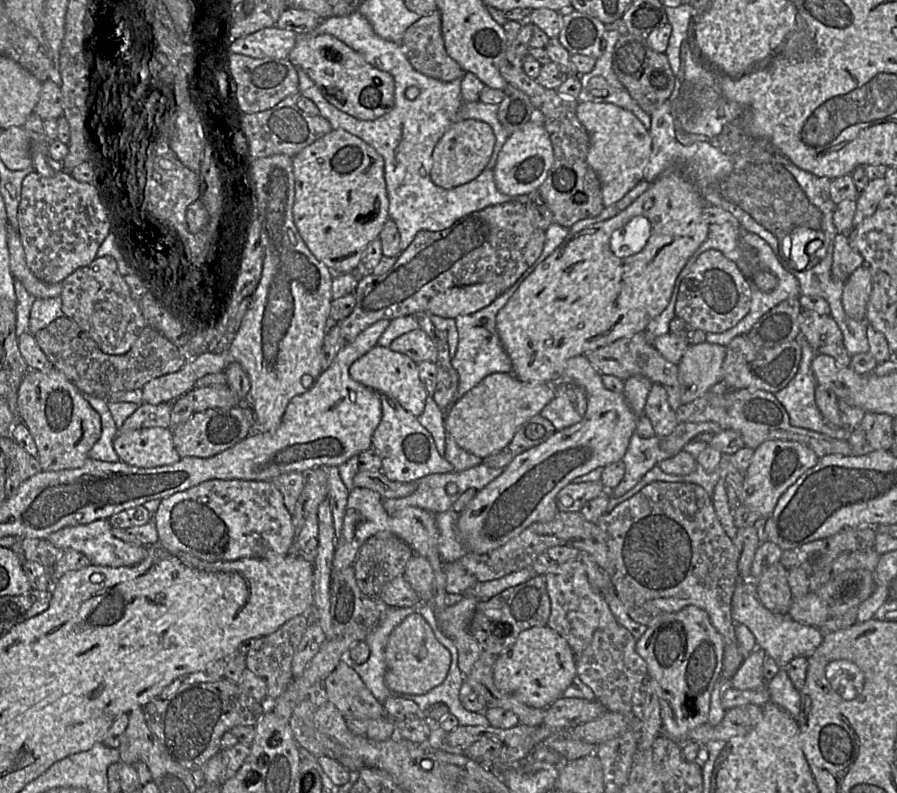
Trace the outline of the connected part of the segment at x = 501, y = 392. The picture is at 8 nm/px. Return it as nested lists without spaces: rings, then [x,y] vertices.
[[[494,373],[457,399],[447,410],[445,429],[459,447],[483,459],[506,447],[518,427],[539,415],[554,396],[553,384],[525,383],[512,373]]]

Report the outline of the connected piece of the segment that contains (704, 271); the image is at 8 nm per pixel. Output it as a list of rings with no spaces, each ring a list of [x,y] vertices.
[[[706,250],[698,257],[693,255],[677,278],[676,290],[675,316],[705,333],[721,333],[734,327],[750,310],[751,280],[735,262],[726,258],[718,250]]]

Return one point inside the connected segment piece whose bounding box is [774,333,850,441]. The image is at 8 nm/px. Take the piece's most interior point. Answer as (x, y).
(798, 398)

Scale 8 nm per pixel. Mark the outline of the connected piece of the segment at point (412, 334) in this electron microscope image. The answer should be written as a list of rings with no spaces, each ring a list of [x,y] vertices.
[[[421,328],[409,331],[397,337],[388,347],[393,351],[407,355],[416,363],[435,363],[438,357],[436,343],[428,333]]]

